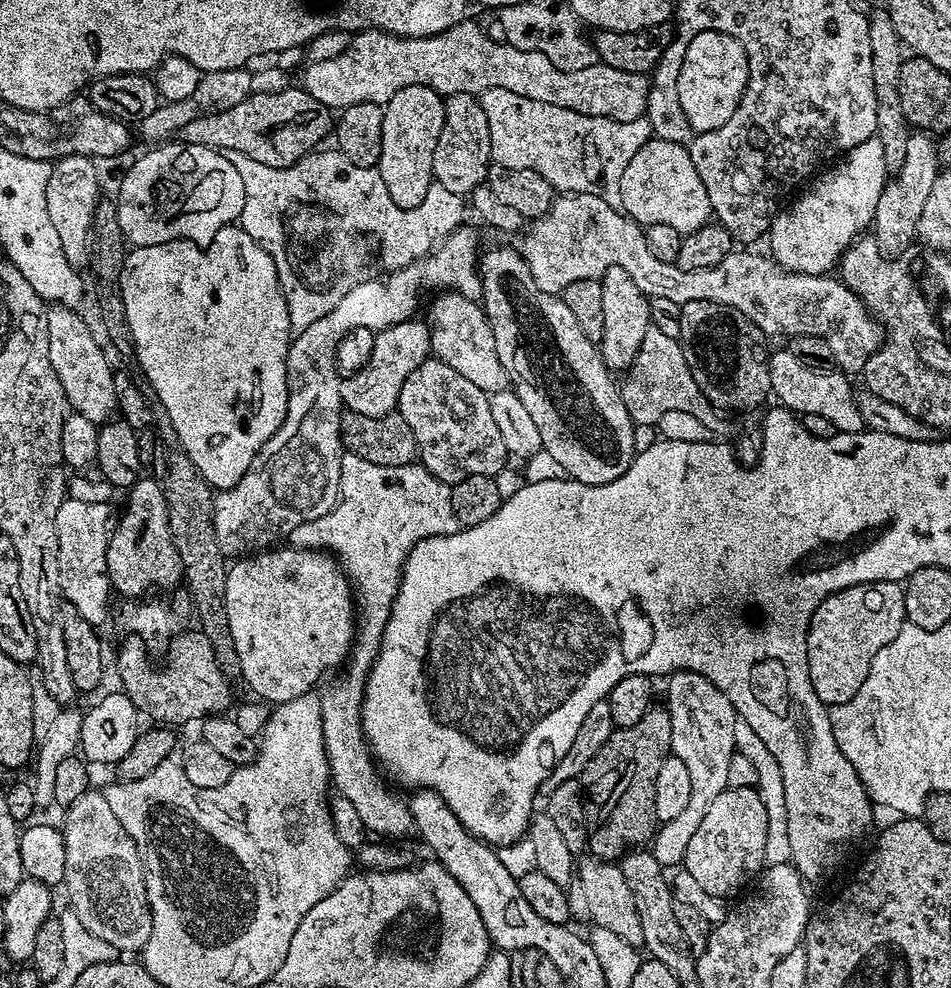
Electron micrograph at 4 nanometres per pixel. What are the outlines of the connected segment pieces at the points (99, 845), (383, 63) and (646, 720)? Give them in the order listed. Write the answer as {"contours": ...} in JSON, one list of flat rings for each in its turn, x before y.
{"contours":[[[89,790,78,798,78,802,67,805,62,833,65,842,65,876,63,887,68,887,68,900,72,903,71,915,78,917,86,930,95,937,118,946,122,954,139,953,144,943,150,938,152,915,148,909,148,899,144,890,144,867,140,862,140,852,135,842,126,834,122,822,110,810,110,802,106,802,103,791]],[[465,18,452,27,430,36,396,36,392,32,365,28,355,33,348,46,340,53,320,58,303,67,301,87,312,98,329,108,339,110,357,105,360,101,385,105,401,88,405,86,429,86,436,93,449,97,454,94,470,93,481,95,489,89,509,90,512,94,520,94,520,48,516,48,505,40,490,38,470,18]],[[653,706,634,726,612,730,592,764,590,760,585,767,582,780,586,785,586,848,596,859,616,862,627,848,651,841,658,827,654,814,654,778,658,778,658,766,662,766,671,750,670,714,667,707]]]}

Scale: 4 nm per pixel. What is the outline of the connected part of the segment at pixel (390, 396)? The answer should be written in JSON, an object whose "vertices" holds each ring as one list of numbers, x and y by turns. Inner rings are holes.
{"vertices":[[409,318,393,328,381,328,375,333,372,353,368,361,353,376,344,376,340,382,340,402,347,411,354,414,370,414,370,418,385,416,396,408,402,382,432,352,432,334,427,323]]}

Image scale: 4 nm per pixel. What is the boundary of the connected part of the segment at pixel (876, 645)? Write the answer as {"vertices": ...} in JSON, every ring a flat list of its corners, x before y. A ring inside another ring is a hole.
{"vertices":[[894,580,850,586,823,600,810,618,806,638,810,682,820,701,829,706,850,702,866,682,874,654,898,638,907,618,904,584]]}

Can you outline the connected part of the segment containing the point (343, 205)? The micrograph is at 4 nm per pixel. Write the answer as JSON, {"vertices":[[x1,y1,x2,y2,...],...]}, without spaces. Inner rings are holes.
{"vertices":[[230,150,226,153,228,161,234,166,234,170,238,170,238,174,242,174,244,205,238,221,239,227,244,228,246,234,250,234,250,238,254,238,254,242,258,242,264,247,266,254,270,254,270,258,274,258,274,266,280,275,280,288,284,291,293,333,306,330,306,326,310,326,319,316,331,310,334,296,324,291,331,286,332,280,344,280,347,276,357,275,356,277,359,277,368,272,368,267,364,265,364,172,360,172,362,166,354,166,354,162,347,160,338,150,320,151,313,150,285,168,275,168,262,162,254,162,254,158,246,158,246,154,238,154,238,150]]}

